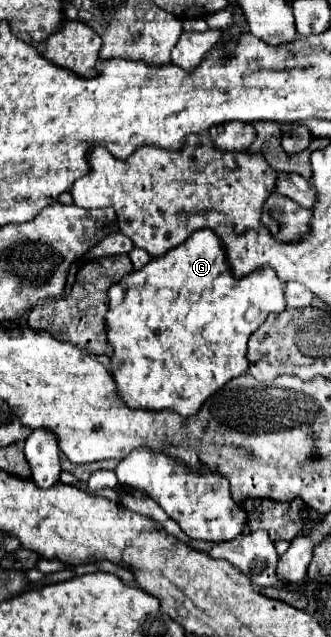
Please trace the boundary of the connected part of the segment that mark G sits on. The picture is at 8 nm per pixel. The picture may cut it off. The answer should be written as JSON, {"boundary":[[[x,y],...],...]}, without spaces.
{"boundary":[[[197,230],[193,232],[181,246],[169,250],[165,256],[161,258],[151,258],[141,270],[135,270],[131,274],[127,274],[123,280],[119,280],[117,284],[113,284],[107,292],[109,298],[109,308],[105,314],[105,330],[107,330],[107,340],[113,346],[113,354],[109,358],[109,372],[113,374],[115,386],[117,386],[117,394],[121,394],[121,400],[127,406],[133,408],[143,408],[143,410],[175,410],[181,416],[191,416],[197,414],[197,410],[203,406],[203,402],[215,394],[219,388],[223,388],[231,378],[241,376],[247,372],[247,340],[249,336],[259,328],[259,324],[271,314],[271,312],[281,312],[285,310],[285,292],[283,292],[285,284],[277,278],[277,274],[271,268],[263,268],[257,270],[245,278],[235,278],[227,266],[225,260],[225,250],[219,242],[219,238],[209,232],[209,230]]]}

